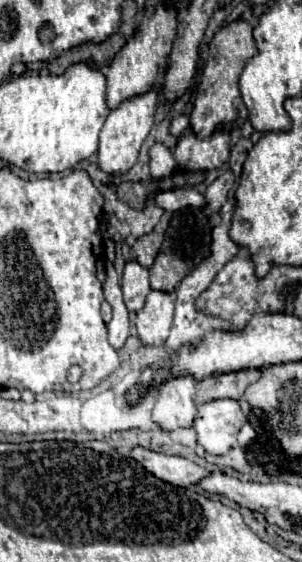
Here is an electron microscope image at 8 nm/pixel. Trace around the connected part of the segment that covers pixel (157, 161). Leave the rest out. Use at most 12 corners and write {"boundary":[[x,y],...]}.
{"boundary":[[163,144],[149,150],[153,178],[171,176],[175,168],[173,152]]}

